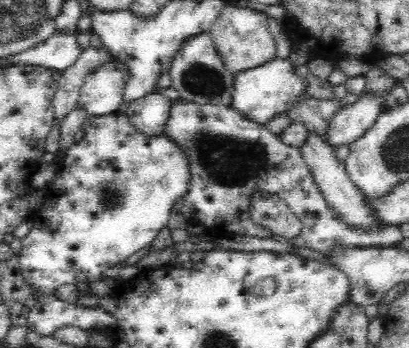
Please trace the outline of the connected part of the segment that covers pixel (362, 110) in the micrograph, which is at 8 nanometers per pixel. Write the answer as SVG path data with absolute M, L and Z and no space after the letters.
M366 91L340 108L332 117L324 139L334 149L354 143L376 121L384 96L366 96Z

